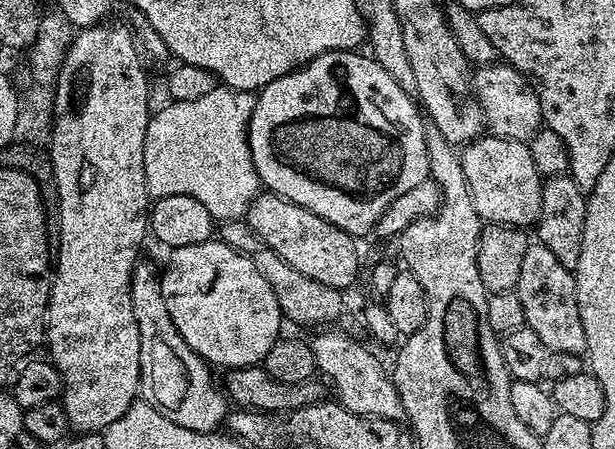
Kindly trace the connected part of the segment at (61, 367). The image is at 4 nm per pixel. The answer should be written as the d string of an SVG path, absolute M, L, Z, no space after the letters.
M103 22L93 24L91 28L84 28L74 33L63 58L58 81L54 88L53 124L50 132L48 155L51 166L54 168L54 186L56 199L58 198L58 237L56 243L59 246L59 254L52 268L50 305L46 307L46 335L45 347L50 347L48 353L54 369L62 376L64 385L60 397L60 403L64 414L68 418L70 428L75 433L101 432L105 433L106 427L128 406L132 406L140 396L140 330L136 326L136 314L132 310L132 274L134 267L140 263L138 251L142 248L142 239L148 236L148 209L152 203L146 195L146 175L144 174L144 134L148 130L148 122L152 115L150 104L150 84L146 81L146 68L142 65L143 53L136 43L136 36L122 24L110 24Z

